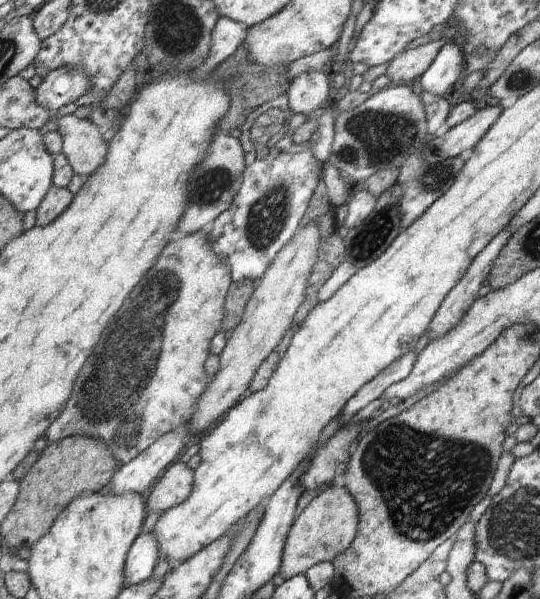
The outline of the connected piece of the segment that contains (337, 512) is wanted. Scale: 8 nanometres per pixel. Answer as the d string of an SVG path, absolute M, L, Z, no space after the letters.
M341 482L326 488L298 514L286 537L278 574L285 580L301 575L318 563L332 561L348 550L358 530L358 507Z

